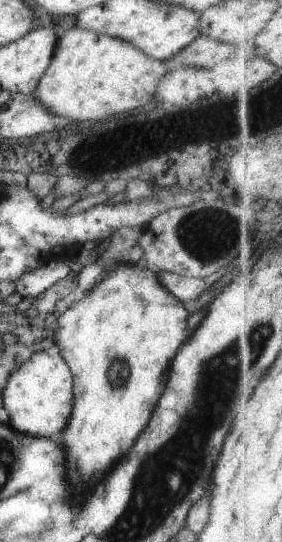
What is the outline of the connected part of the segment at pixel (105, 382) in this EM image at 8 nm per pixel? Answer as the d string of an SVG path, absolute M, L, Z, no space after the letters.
M118 263L111 270L108 270L104 277L77 302L72 303L68 309L64 310L57 317L57 324L58 329L54 334L55 343L59 347L59 354L70 370L73 383L71 415L68 424L61 432L62 437L60 437L62 445L66 445L66 467L68 467L66 477L68 477L70 485L74 485L74 489L78 489L78 493L86 493L86 489L90 489L90 485L94 485L94 481L98 481L98 477L102 477L102 473L106 473L106 469L112 469L114 461L118 461L118 457L122 457L122 453L126 453L126 449L130 449L130 445L136 441L138 433L142 431L142 427L150 419L150 413L152 413L152 409L154 409L154 405L158 402L166 385L174 354L182 342L192 333L191 327L194 325L194 321L189 319L188 312L186 312L182 302L157 280L154 270L149 270L142 263Z

